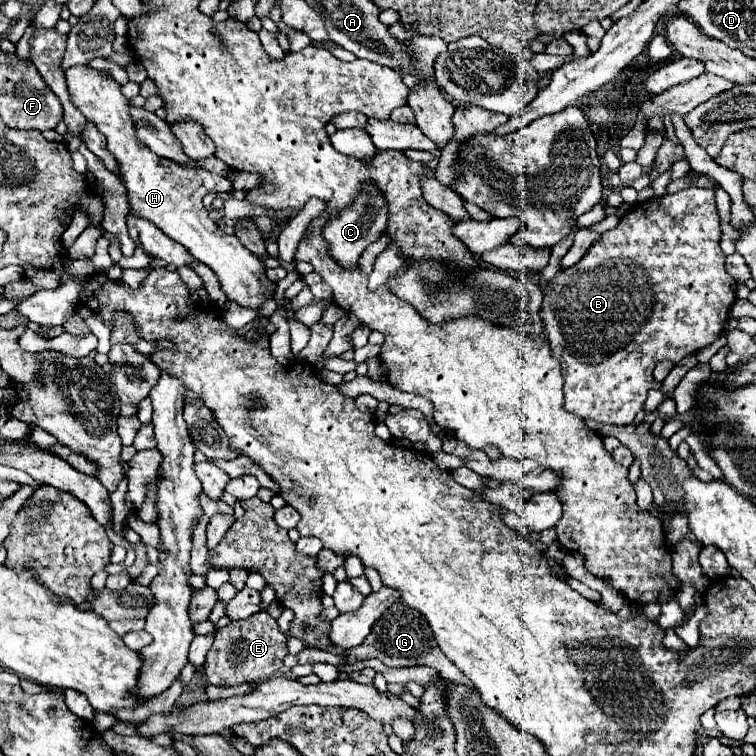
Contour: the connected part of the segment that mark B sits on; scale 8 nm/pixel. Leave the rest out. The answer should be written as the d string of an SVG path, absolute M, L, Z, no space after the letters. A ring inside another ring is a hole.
M691 188L691 190L681 190L677 194L657 196L647 202L635 204L619 220L619 224L613 230L607 230L601 234L601 240L597 240L575 266L557 272L553 276L553 280L549 280L545 296L543 296L541 318L547 328L547 338L549 338L553 356L561 362L561 370L563 370L563 378L565 378L565 410L579 414L585 420L595 420L595 422L603 422L603 424L631 424L635 420L635 416L643 410L647 392L653 388L661 388L661 384L655 382L655 378L653 378L653 370L661 360L673 360L673 364L679 364L689 354L699 352L705 346L713 344L725 332L725 322L729 320L733 302L737 300L737 282L725 270L725 254L719 246L721 234L723 234L721 218L719 218L713 190Z

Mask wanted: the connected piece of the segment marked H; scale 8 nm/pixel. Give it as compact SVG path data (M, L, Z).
M73 66L65 70L65 76L73 104L99 128L101 134L105 134L107 150L119 162L119 178L127 188L129 214L149 220L165 236L183 244L199 262L207 264L217 274L229 300L251 310L259 310L267 300L271 300L275 282L267 278L263 262L251 254L237 236L225 234L209 218L209 212L203 206L203 198L211 190L231 190L231 180L207 170L189 170L189 166L177 166L177 162L169 162L169 158L161 158L141 144L135 138L135 128L129 118L129 100L121 94L115 80L101 76L89 66Z

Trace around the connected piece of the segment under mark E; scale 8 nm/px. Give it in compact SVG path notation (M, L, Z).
M265 610L257 612L245 620L233 620L231 624L215 632L215 642L207 652L205 676L213 686L237 686L243 682L259 682L271 678L281 670L283 658L287 652L289 634L281 632L277 620L271 618Z

